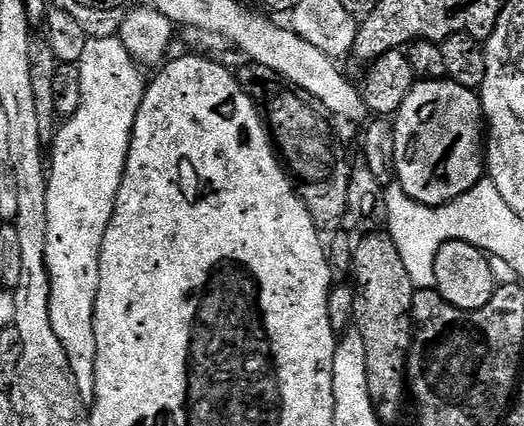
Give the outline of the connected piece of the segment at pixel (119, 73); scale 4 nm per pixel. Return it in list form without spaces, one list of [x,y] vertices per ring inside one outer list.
[[[119,36],[89,38],[78,65],[82,76],[82,104],[78,112],[74,112],[74,116],[55,131],[50,142],[46,192],[46,268],[52,281],[50,324],[54,328],[54,336],[58,336],[66,352],[66,360],[70,360],[74,380],[78,380],[78,392],[82,392],[82,400],[88,404],[94,398],[94,308],[100,279],[100,249],[108,231],[110,216],[114,216],[114,204],[126,168],[134,120],[144,99],[146,77],[145,71],[132,59],[130,52],[126,52]]]

